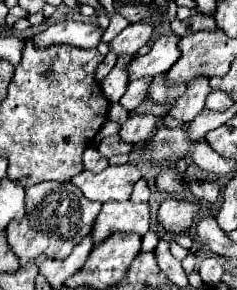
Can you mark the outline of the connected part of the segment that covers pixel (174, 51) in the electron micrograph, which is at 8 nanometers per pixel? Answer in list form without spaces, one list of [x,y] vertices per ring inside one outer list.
[[[178,35],[158,37],[148,55],[132,59],[132,63],[128,67],[130,81],[140,79],[140,77],[156,77],[158,73],[166,73],[180,57],[178,41],[180,41]]]

